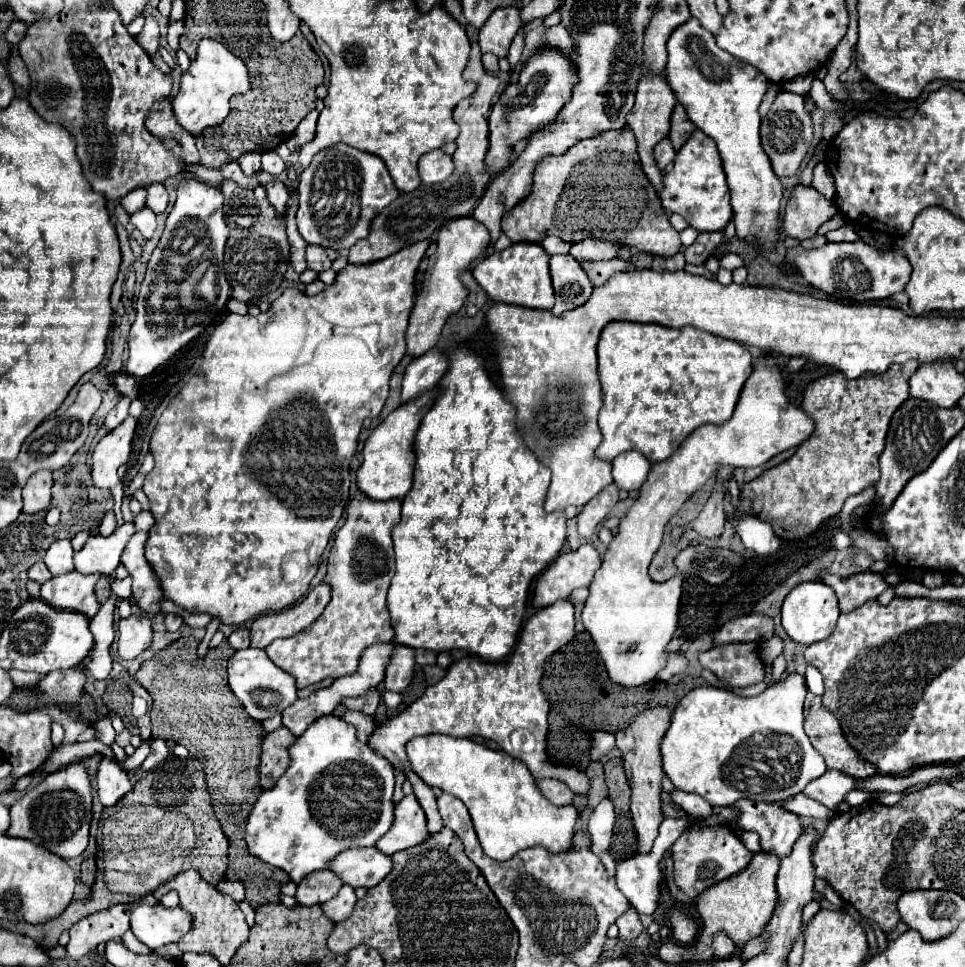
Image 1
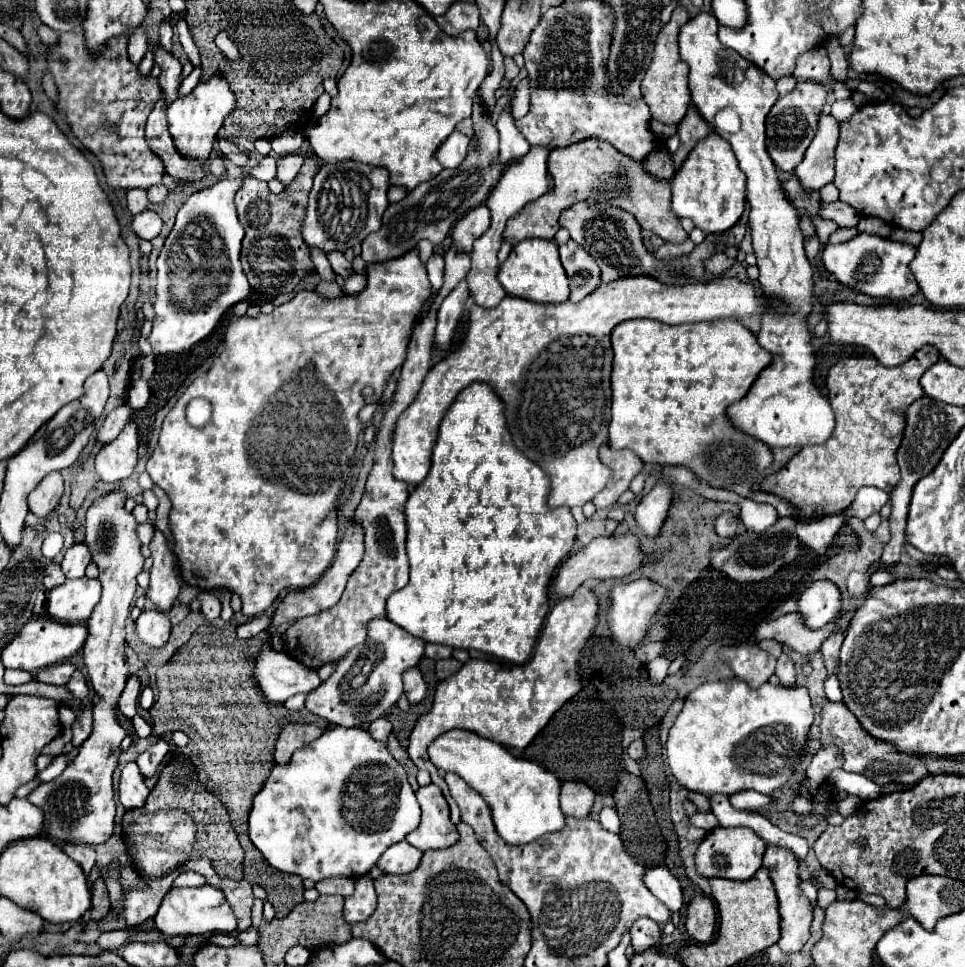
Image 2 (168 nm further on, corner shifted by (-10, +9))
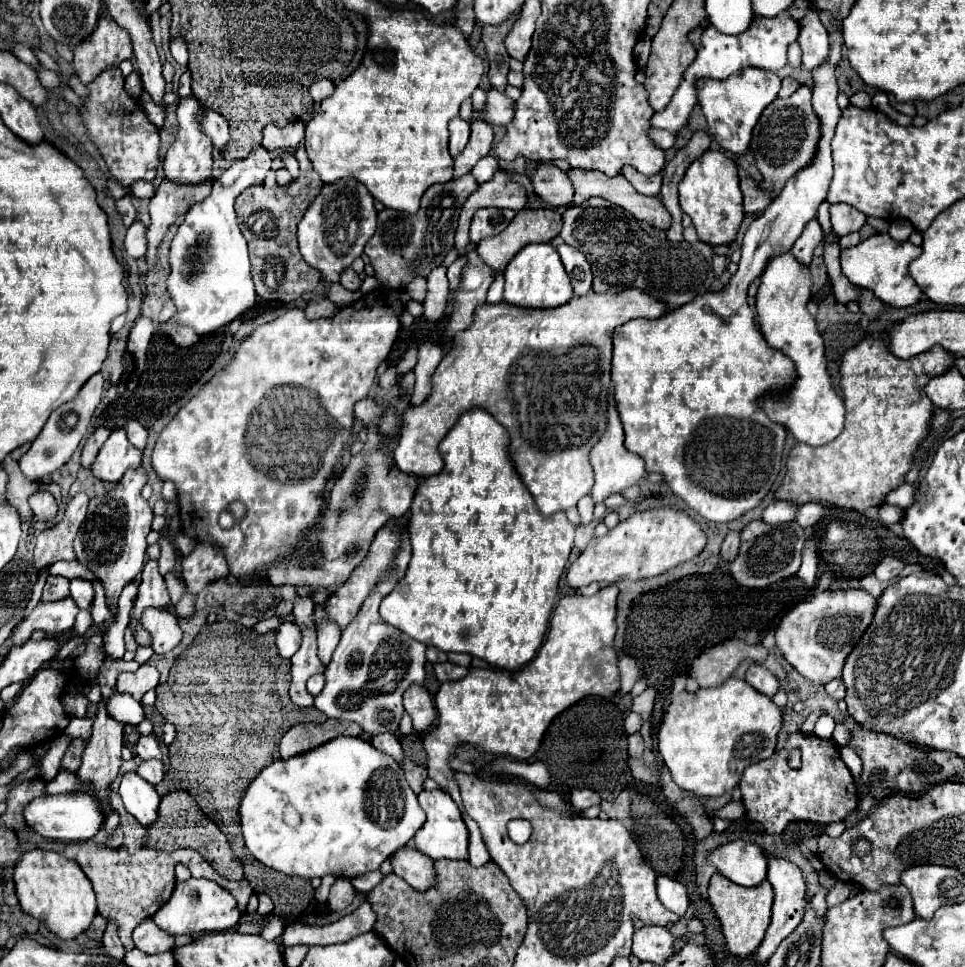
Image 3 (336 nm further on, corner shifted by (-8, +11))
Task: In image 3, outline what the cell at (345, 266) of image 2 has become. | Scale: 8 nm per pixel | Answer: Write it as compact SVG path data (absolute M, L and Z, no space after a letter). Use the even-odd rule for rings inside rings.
M347 268L347 270L341 274L341 286L343 286L345 290L351 290L351 292L359 290L361 280L359 280L359 276L355 274L355 270L353 270L353 268Z

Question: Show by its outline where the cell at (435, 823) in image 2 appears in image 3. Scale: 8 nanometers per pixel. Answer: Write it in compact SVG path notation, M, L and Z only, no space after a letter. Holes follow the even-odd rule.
M423 790L419 794L419 804L427 814L425 826L415 834L411 844L417 846L417 850L425 852L433 860L449 858L449 860L467 860L469 858L469 830L463 822L463 816L453 802L453 798L443 790Z

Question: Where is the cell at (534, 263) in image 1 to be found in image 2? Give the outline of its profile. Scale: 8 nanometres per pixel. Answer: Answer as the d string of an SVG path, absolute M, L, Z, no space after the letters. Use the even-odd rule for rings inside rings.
M523 240L513 246L507 260L499 266L497 278L507 294L521 296L533 302L565 302L569 298L569 284L565 270L559 262L559 248L553 240Z

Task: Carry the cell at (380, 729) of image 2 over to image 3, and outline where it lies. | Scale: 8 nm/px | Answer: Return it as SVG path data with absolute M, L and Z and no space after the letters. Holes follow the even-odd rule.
M391 732L377 734L377 736L373 736L373 742L371 744L377 750L381 750L381 752L389 754L391 758L395 758L399 764L403 764L403 748L401 748L401 744L399 744L399 740L397 740L395 734L391 734Z

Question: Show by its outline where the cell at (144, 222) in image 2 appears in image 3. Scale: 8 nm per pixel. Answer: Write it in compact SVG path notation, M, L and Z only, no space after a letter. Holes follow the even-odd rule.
M133 222L131 228L127 230L127 236L125 236L125 250L131 258L139 260L145 256L145 250L147 250L147 240L145 240L145 226L141 222Z

